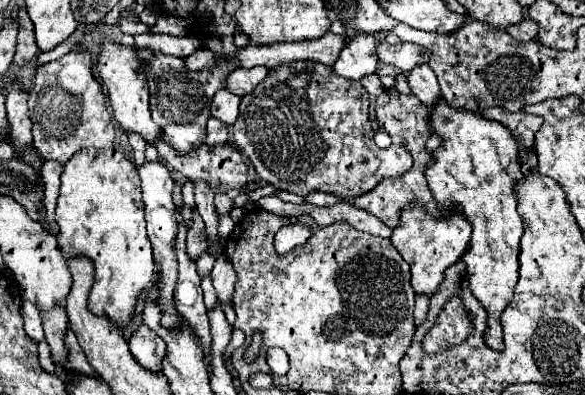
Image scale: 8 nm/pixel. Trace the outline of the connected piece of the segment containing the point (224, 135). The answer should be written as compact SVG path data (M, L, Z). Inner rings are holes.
M209 117L207 121L207 137L205 137L205 145L221 145L227 143L229 139L229 131L227 125L221 123L217 117Z

